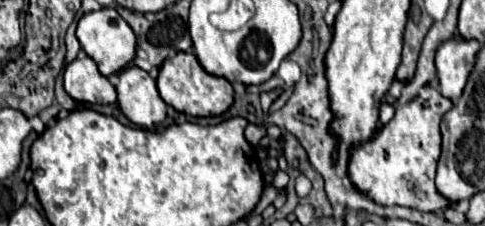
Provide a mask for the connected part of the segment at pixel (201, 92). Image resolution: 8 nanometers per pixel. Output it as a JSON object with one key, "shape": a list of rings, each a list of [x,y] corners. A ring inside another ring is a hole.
{"shape":[[[178,52],[174,58],[164,60],[158,74],[158,92],[166,104],[188,116],[220,116],[234,102],[232,84],[226,78],[208,74],[198,58],[190,52]]]}

